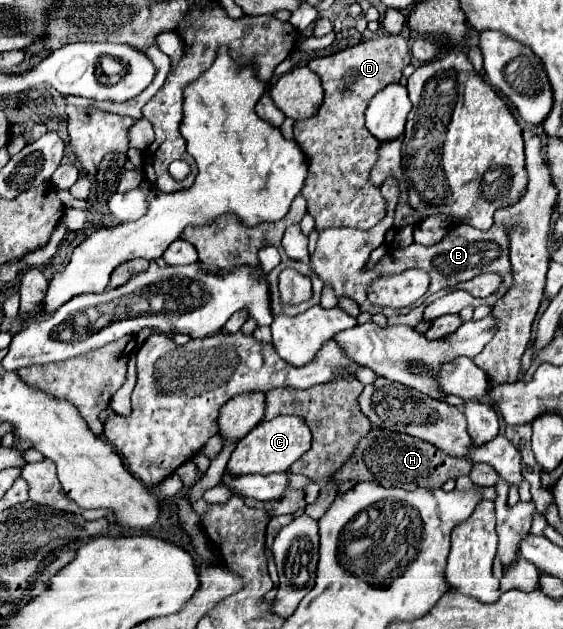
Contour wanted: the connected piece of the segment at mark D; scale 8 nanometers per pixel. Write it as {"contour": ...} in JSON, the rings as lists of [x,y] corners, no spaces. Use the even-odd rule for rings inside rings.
{"contour":[[[384,34],[332,56],[310,60],[308,68],[320,74],[326,96],[314,118],[298,120],[294,124],[294,138],[310,158],[310,172],[302,196],[306,198],[308,212],[314,216],[320,232],[334,226],[368,230],[384,218],[386,200],[382,198],[380,188],[368,180],[372,164],[378,158],[380,142],[366,130],[364,110],[376,92],[400,80],[402,68],[410,64],[412,56],[420,62],[430,62],[443,48],[443,41],[432,36],[418,36],[412,48],[408,48],[408,42],[400,34]]]}

